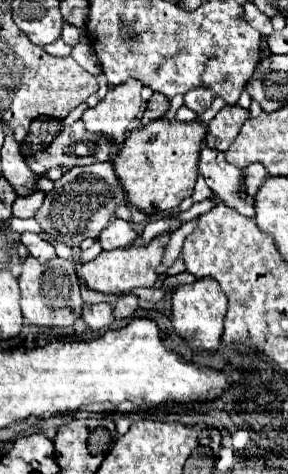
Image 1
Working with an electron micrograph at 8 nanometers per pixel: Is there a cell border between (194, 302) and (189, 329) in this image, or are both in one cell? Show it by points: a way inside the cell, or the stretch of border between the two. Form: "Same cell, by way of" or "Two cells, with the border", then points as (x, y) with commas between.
Same cell, by way of (190, 309)

